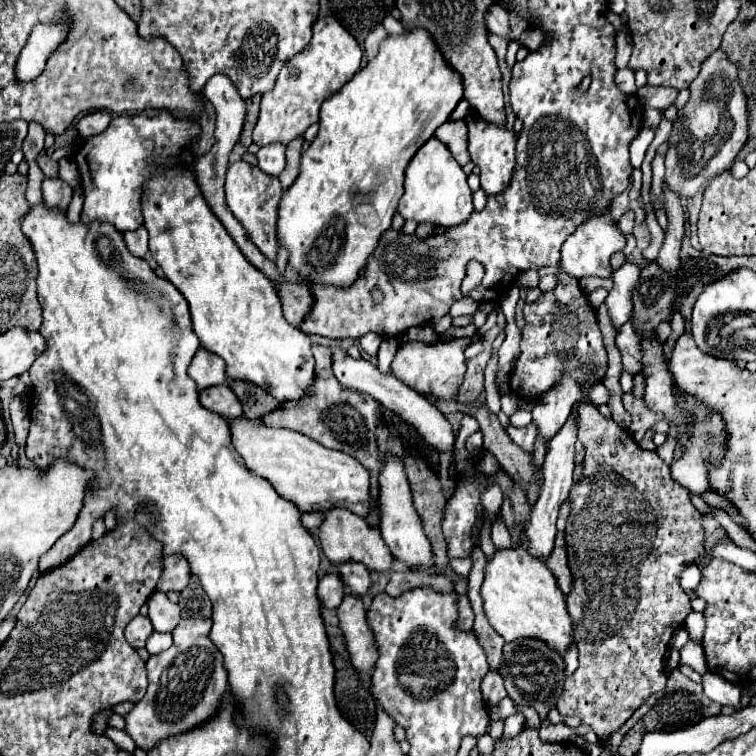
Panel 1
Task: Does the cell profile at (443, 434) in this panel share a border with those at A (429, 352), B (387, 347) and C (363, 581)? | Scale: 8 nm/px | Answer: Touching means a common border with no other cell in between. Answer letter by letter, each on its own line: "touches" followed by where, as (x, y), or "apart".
A: touches (408, 385)
B: touches (380, 369)
C: apart

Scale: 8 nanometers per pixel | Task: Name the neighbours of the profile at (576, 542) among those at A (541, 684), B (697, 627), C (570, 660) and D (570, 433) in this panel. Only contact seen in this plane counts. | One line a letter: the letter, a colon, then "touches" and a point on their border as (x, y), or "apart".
A: touches (562, 691)
B: touches (686, 617)
C: touches (577, 658)
D: touches (576, 422)

